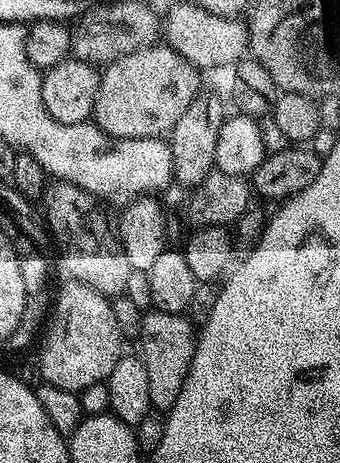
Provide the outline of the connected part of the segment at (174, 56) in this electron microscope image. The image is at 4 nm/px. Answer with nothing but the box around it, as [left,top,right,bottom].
[92,48,202,138]

